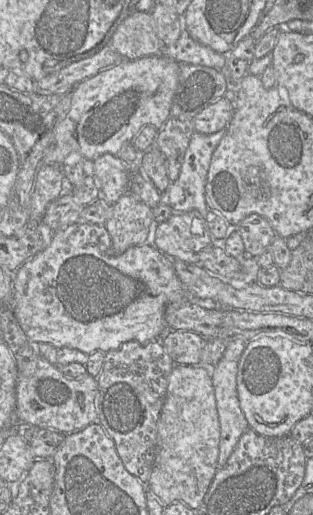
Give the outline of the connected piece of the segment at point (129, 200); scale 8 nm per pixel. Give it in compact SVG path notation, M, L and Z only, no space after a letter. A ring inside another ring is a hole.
M130 193L112 205L105 227L112 240L111 253L122 254L132 246L149 242L152 209Z

